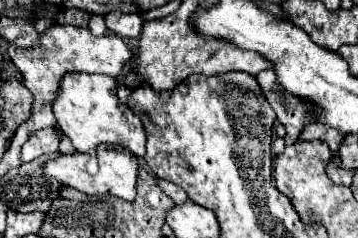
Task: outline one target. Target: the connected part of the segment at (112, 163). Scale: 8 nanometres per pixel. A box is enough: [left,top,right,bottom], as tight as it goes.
[44,145,140,203]

